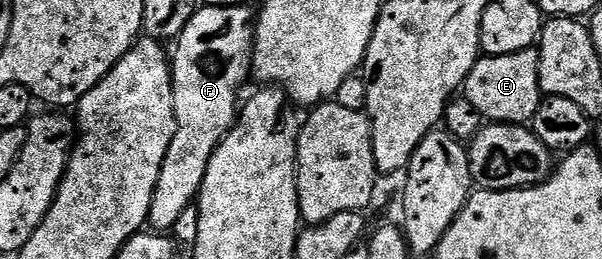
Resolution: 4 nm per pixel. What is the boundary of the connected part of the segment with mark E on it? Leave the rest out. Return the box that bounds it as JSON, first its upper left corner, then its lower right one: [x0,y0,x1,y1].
[464,48,544,126]

